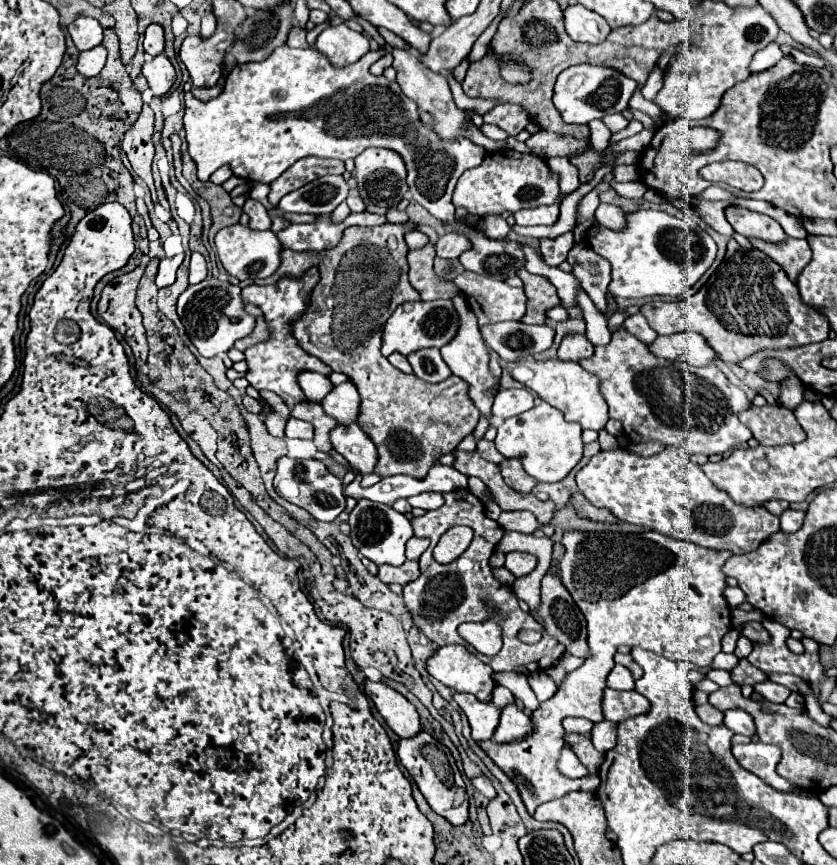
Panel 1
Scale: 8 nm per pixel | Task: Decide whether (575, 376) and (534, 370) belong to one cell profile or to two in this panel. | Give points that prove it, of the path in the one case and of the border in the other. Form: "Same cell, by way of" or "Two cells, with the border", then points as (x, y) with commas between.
Same cell, by way of (555, 371)

